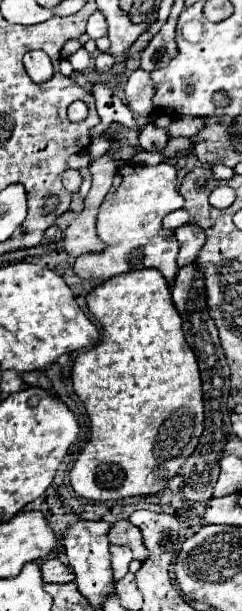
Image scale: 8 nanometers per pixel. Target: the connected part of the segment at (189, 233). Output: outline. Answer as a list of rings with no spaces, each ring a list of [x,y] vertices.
[[[184,223],[182,227],[174,229],[174,235],[176,235],[178,243],[180,243],[178,267],[184,267],[184,265],[192,263],[198,257],[200,249],[202,249],[202,245],[206,241],[206,235],[204,235],[202,227],[198,227],[194,223]]]

